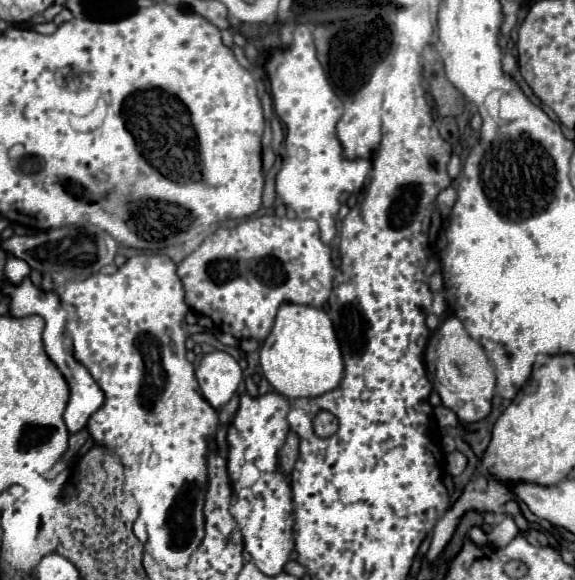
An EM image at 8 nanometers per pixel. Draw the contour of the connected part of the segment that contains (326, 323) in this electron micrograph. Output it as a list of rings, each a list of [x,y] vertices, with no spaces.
[[[281,305],[275,325],[261,347],[261,367],[273,389],[289,399],[319,397],[343,379],[343,355],[333,323],[323,309],[307,305]]]

